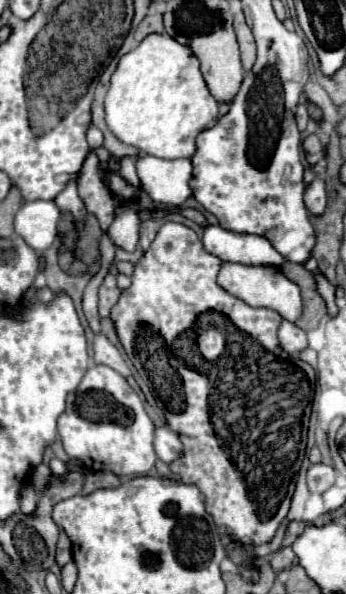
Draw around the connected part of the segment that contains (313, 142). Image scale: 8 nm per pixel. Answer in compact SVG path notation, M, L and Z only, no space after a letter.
M309 135L303 141L303 149L305 149L305 157L307 157L309 165L315 165L325 155L325 147L323 147L323 143L321 143L321 139L317 135Z

